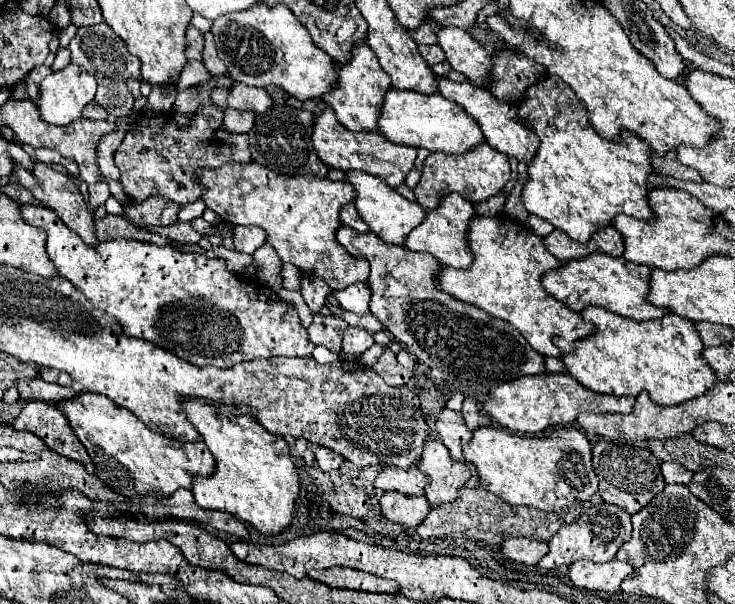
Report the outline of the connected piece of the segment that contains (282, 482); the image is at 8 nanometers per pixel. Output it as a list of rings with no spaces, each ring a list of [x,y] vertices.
[[[187,400],[185,410],[189,422],[199,430],[217,462],[213,476],[195,476],[195,502],[205,510],[229,512],[265,536],[279,536],[285,532],[295,518],[295,504],[299,498],[299,476],[287,442],[267,432],[257,420],[251,420],[251,416],[227,418],[219,408],[203,400]]]

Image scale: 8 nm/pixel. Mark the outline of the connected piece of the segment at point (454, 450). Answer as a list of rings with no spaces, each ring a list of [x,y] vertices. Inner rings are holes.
[[[443,408],[439,418],[437,418],[437,430],[439,430],[441,442],[447,446],[451,458],[457,460],[457,462],[469,464],[463,458],[463,446],[469,444],[471,432],[467,432],[467,426],[463,424],[461,412],[453,412],[449,408]]]

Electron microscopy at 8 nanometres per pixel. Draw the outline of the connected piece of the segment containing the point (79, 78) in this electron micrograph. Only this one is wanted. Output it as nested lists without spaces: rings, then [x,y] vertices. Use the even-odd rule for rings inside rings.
[[[69,64],[67,68],[49,74],[39,84],[39,98],[35,100],[41,120],[45,120],[47,124],[55,124],[55,126],[67,126],[67,124],[71,124],[73,120],[81,118],[83,108],[89,102],[93,102],[95,88],[97,88],[95,78],[87,70],[83,70],[83,68],[75,66],[75,64]]]

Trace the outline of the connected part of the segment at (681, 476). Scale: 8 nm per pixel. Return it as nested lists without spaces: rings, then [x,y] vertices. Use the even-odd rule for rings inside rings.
[[[663,462],[661,464],[661,472],[665,476],[667,484],[689,484],[689,480],[693,478],[693,472],[685,470],[683,466],[675,464],[675,462]]]

